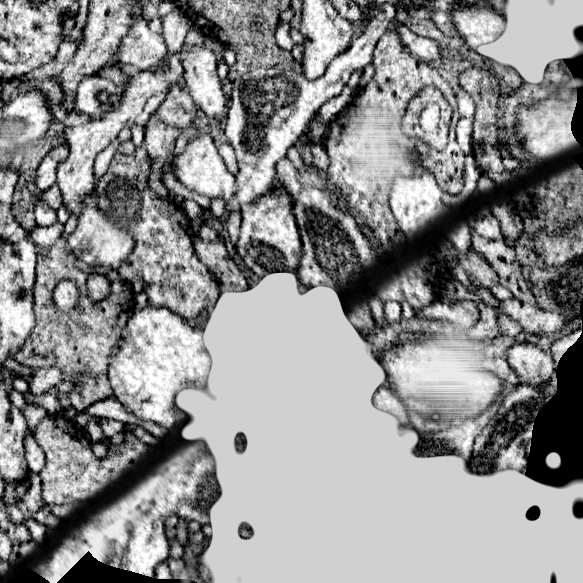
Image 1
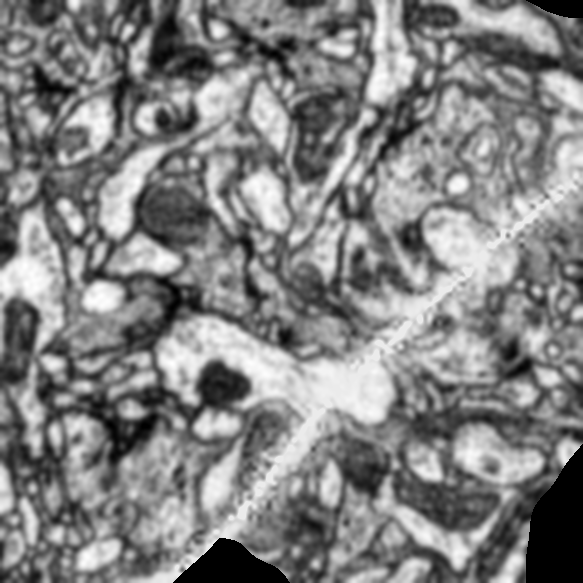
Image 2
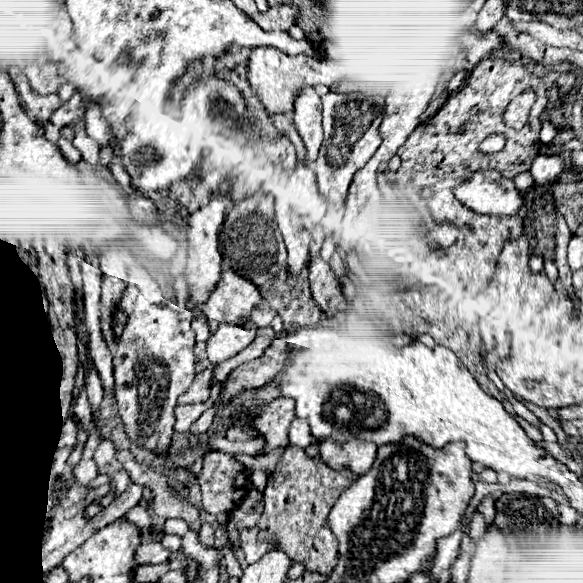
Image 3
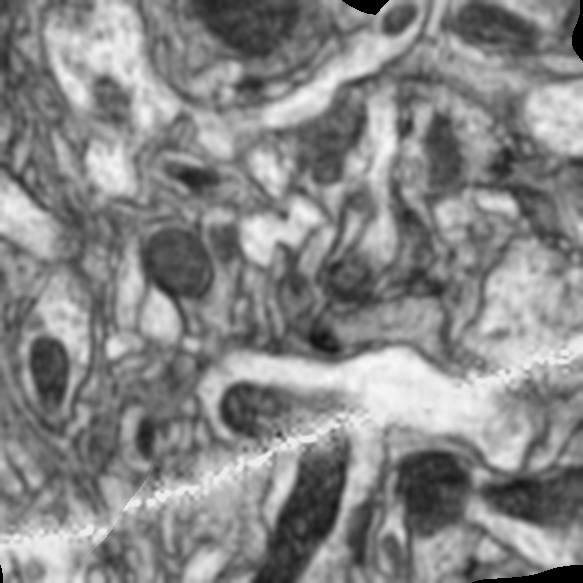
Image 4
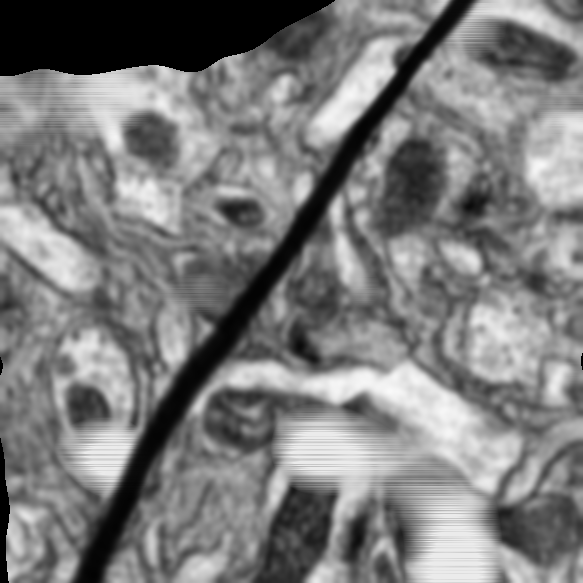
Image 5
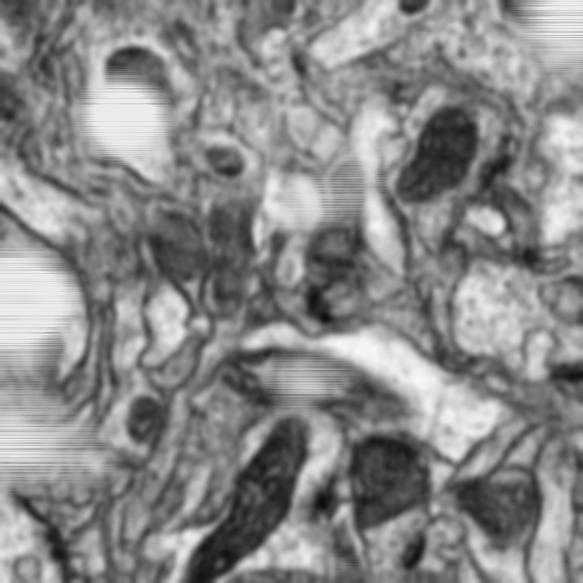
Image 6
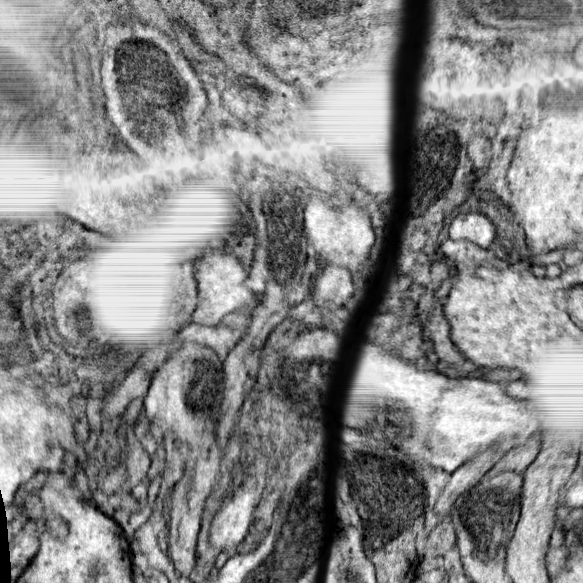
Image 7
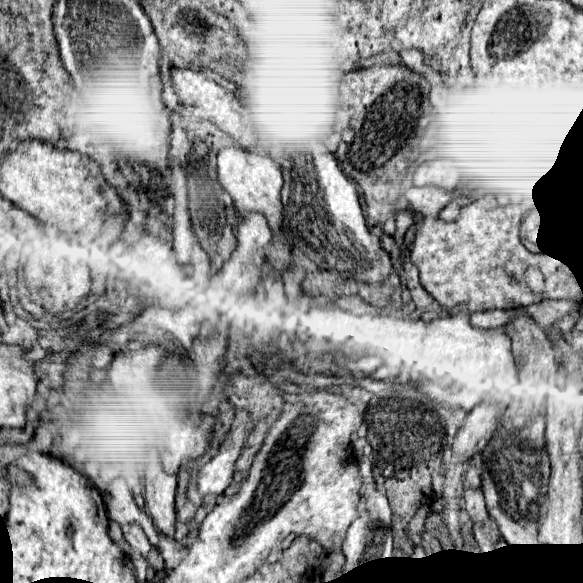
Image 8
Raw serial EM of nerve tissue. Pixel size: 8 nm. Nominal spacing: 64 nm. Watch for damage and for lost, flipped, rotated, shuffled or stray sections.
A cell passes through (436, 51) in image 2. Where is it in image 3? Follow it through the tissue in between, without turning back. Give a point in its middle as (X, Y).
(481, 45)

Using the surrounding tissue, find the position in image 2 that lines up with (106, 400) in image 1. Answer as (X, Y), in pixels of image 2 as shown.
(140, 386)

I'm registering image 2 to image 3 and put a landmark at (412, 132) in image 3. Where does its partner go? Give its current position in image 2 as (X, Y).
(387, 150)

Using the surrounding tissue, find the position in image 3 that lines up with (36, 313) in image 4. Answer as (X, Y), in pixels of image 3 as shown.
(132, 326)

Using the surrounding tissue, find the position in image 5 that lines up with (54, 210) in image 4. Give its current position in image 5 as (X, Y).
(75, 234)

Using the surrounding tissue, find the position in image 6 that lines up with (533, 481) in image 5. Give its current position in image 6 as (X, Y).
(502, 452)

